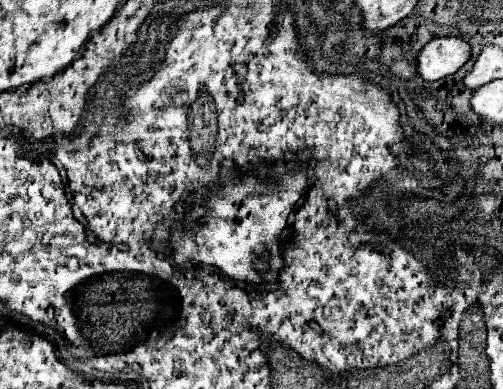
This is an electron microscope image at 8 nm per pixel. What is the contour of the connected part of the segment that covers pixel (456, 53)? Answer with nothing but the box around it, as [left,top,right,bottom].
[419,38,471,82]

